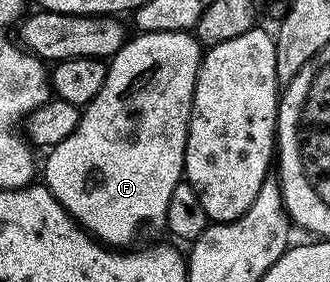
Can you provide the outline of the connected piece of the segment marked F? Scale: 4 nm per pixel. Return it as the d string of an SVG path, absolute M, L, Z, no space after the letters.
M170 31L169 33L153 33L140 32L135 36L128 38L116 55L111 56L107 63L107 76L101 85L101 89L97 93L97 97L93 97L93 101L82 108L79 124L77 129L73 129L73 133L69 133L69 137L65 137L65 141L61 141L61 145L50 148L46 152L47 160L41 163L41 179L46 187L51 190L53 197L57 197L57 201L66 209L76 223L83 230L94 235L100 243L111 249L127 249L132 245L138 244L140 241L147 241L154 231L163 231L167 221L167 210L169 209L169 197L173 194L173 189L177 189L177 185L184 178L183 158L185 157L185 149L187 148L187 130L189 129L189 121L191 120L191 110L193 109L193 93L197 85L197 77L199 76L199 67L203 63L205 54L204 48L192 32L188 31Z

